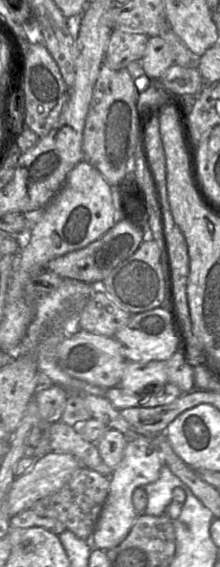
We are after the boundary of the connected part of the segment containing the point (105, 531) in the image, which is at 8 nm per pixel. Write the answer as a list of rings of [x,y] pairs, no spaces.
[[[140,436],[137,439],[127,440],[122,459],[109,477],[109,493],[94,532],[90,539],[86,540],[93,549],[107,551],[126,538],[139,515],[132,502],[134,490],[155,482],[163,465],[161,456],[149,437]]]

